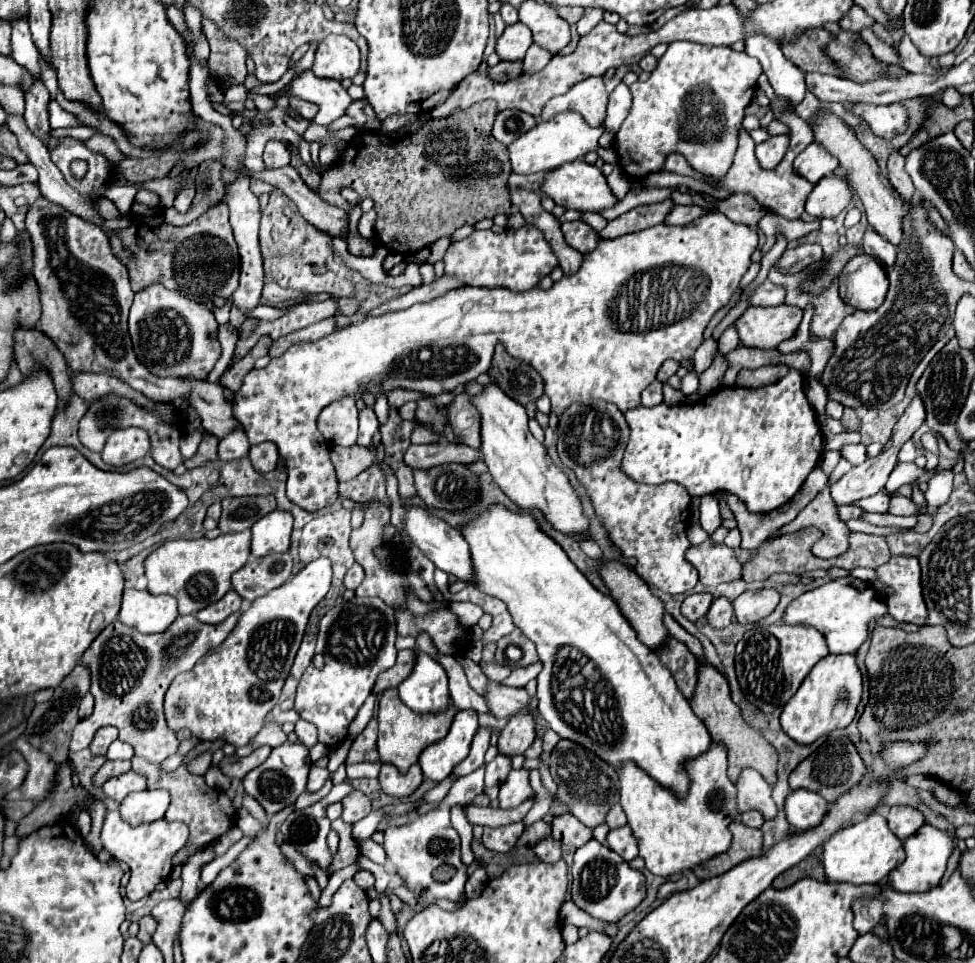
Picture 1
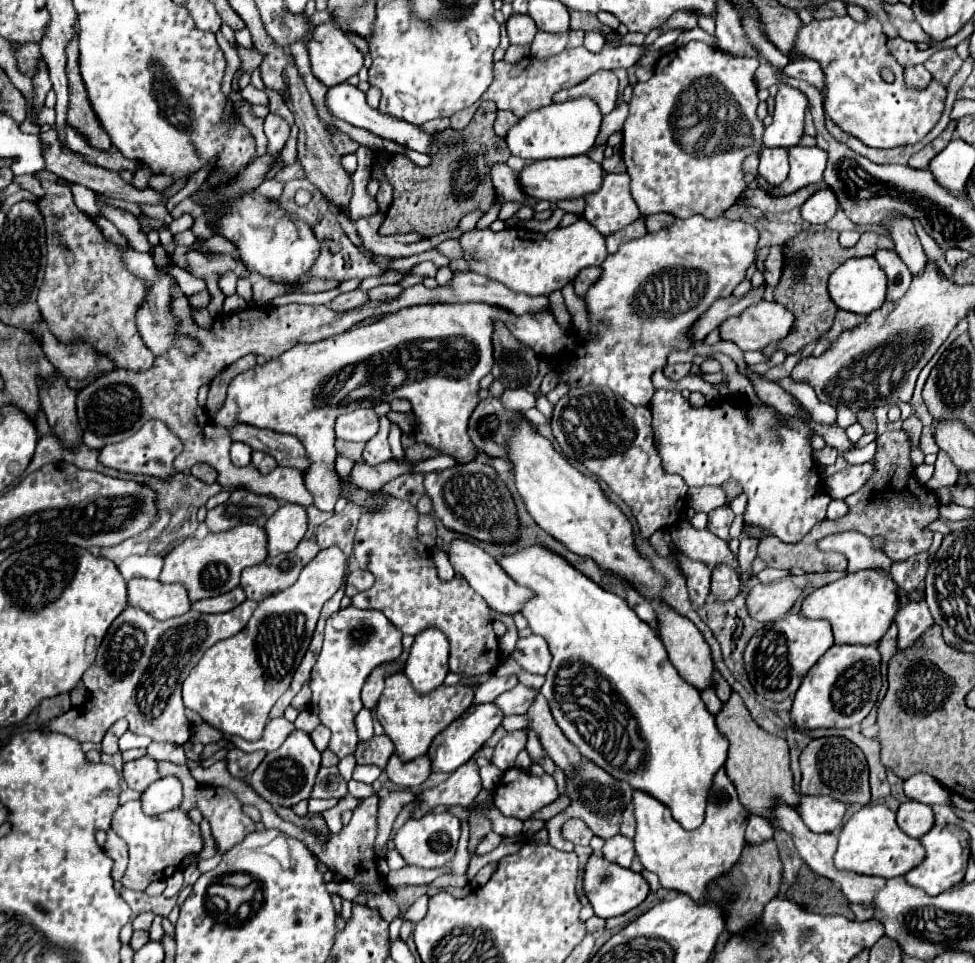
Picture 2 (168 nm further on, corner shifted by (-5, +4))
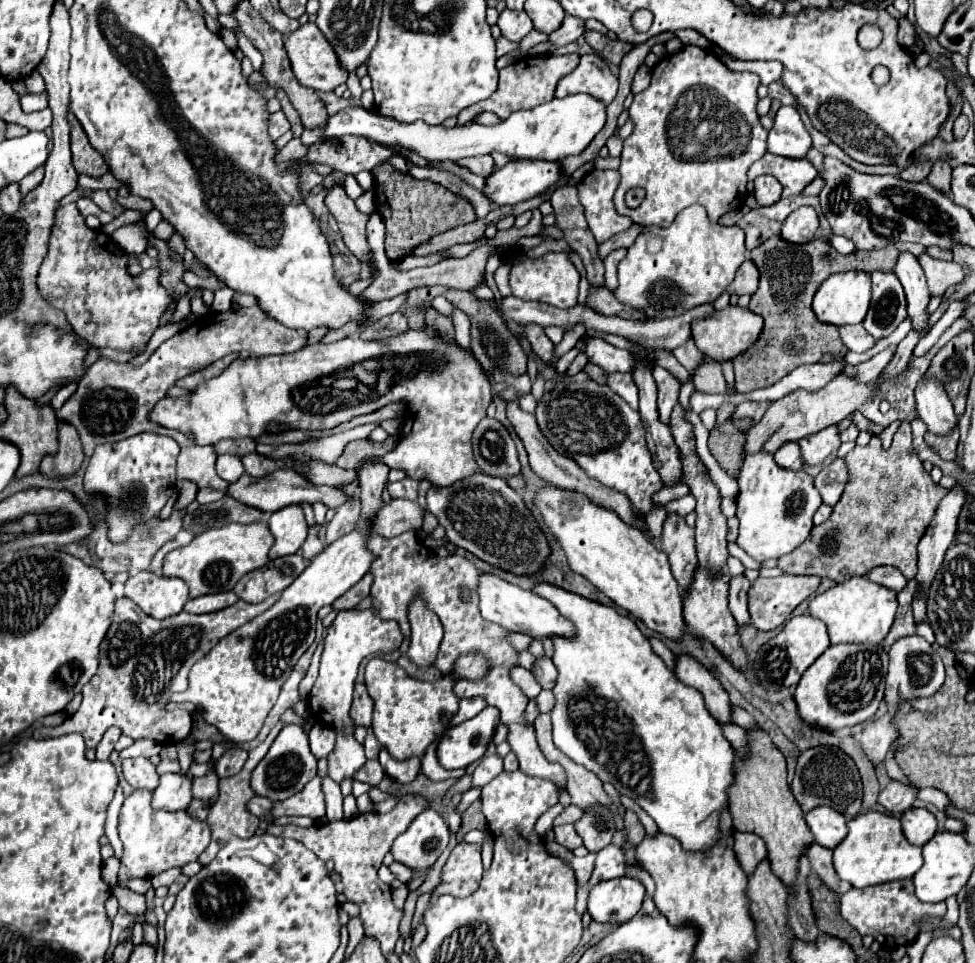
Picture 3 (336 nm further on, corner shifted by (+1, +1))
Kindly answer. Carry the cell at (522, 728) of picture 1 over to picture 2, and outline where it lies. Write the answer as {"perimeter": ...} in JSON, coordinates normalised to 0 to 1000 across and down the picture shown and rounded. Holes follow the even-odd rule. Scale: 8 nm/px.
{"perimeter":[[[527,759],[521,761],[517,767],[513,767],[513,772],[507,776],[507,784],[503,788],[505,794],[509,794],[511,799],[519,801],[527,794],[529,784],[537,778],[539,774],[539,759]]]}

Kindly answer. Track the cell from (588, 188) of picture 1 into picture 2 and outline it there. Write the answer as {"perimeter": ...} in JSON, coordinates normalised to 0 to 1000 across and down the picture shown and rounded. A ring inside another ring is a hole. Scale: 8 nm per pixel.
{"perimeter":[[[603,161],[599,163],[581,163],[581,165],[558,165],[548,167],[546,171],[539,171],[531,180],[531,190],[535,200],[548,207],[560,207],[560,209],[572,209],[572,207],[593,207],[609,196],[615,196],[617,192],[617,173],[609,169]]]}

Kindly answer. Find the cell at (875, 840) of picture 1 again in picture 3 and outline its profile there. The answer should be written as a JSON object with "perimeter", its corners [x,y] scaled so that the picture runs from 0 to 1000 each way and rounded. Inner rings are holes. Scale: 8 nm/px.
{"perimeter":[[[892,841],[870,854],[868,870],[859,881],[855,881],[855,901],[859,910],[876,922],[909,918],[915,914],[935,912],[946,901],[946,881],[927,870],[921,849]]]}

